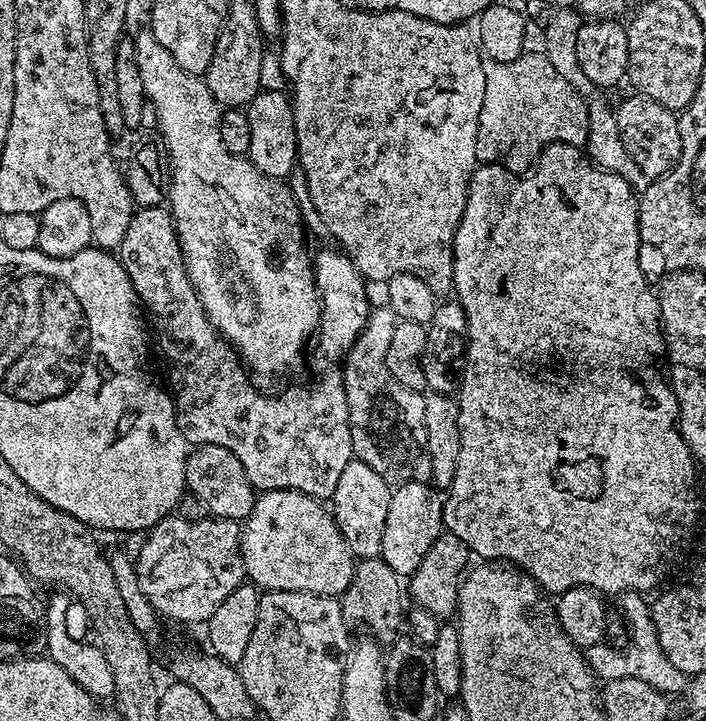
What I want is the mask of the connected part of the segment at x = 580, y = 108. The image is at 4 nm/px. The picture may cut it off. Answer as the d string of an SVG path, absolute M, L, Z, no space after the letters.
M525 51L524 55L514 58L514 62L494 62L485 59L484 69L486 70L486 95L482 98L482 114L478 114L478 150L477 157L486 164L500 164L506 170L510 170L513 174L524 174L529 171L539 160L540 155L544 153L544 149L551 144L575 144L584 146L587 142L587 124L588 124L588 106L589 101L585 97L580 96L573 86L570 86L566 79L554 70L554 66L550 64L544 54L539 51Z

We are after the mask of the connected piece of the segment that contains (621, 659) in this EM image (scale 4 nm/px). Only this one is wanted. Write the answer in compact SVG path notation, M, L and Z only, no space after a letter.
M622 592L618 597L620 612L628 623L628 645L625 648L611 648L608 642L601 642L586 649L586 659L593 671L603 679L639 678L646 686L665 694L683 693L686 688L686 677L674 666L662 650L652 622L652 609L649 601L638 592Z

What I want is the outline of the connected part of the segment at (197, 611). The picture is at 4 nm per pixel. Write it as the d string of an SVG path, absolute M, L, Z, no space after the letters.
M178 514L165 516L143 537L140 557L134 560L134 571L146 598L161 617L181 620L184 624L203 625L218 606L239 584L245 583L244 559L240 549L241 525L235 520L184 520Z

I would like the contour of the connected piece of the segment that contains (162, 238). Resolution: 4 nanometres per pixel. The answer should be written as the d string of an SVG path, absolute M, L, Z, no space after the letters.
M137 207L130 218L130 226L126 226L126 238L122 238L118 249L120 265L134 286L139 307L147 317L149 314L152 318L150 328L156 334L155 347L156 344L160 347L160 352L168 363L168 380L172 383L170 392L176 406L178 430L182 430L189 445L226 446L226 450L230 450L238 462L242 462L242 470L246 470L246 478L250 478L252 487L260 492L298 490L318 501L331 501L334 489L338 486L338 477L354 458L342 365L348 351L356 345L368 327L370 305L364 277L343 251L332 248L324 248L314 256L316 288L320 291L321 305L318 335L315 337L316 357L312 360L312 381L305 388L288 388L281 396L263 396L252 385L253 377L236 355L235 348L206 318L202 302L186 274L178 234L172 213L167 207Z

